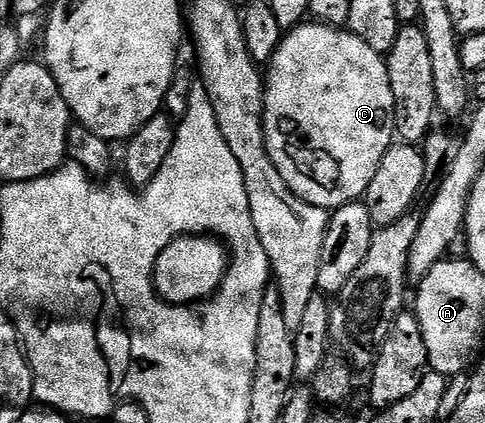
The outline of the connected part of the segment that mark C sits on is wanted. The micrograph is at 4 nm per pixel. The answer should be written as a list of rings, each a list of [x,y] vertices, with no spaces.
[[[303,22],[289,29],[283,35],[282,43],[278,45],[277,50],[274,51],[274,57],[270,60],[268,71],[264,76],[266,153],[272,158],[276,170],[280,170],[280,178],[284,178],[284,182],[300,199],[317,208],[333,210],[345,204],[361,201],[365,197],[368,186],[372,186],[372,178],[376,178],[376,170],[380,170],[380,162],[386,151],[391,148],[392,141],[396,136],[394,95],[392,94],[392,86],[388,78],[383,53],[372,50],[372,46],[368,46],[359,36],[355,36],[349,30],[321,22]]]

